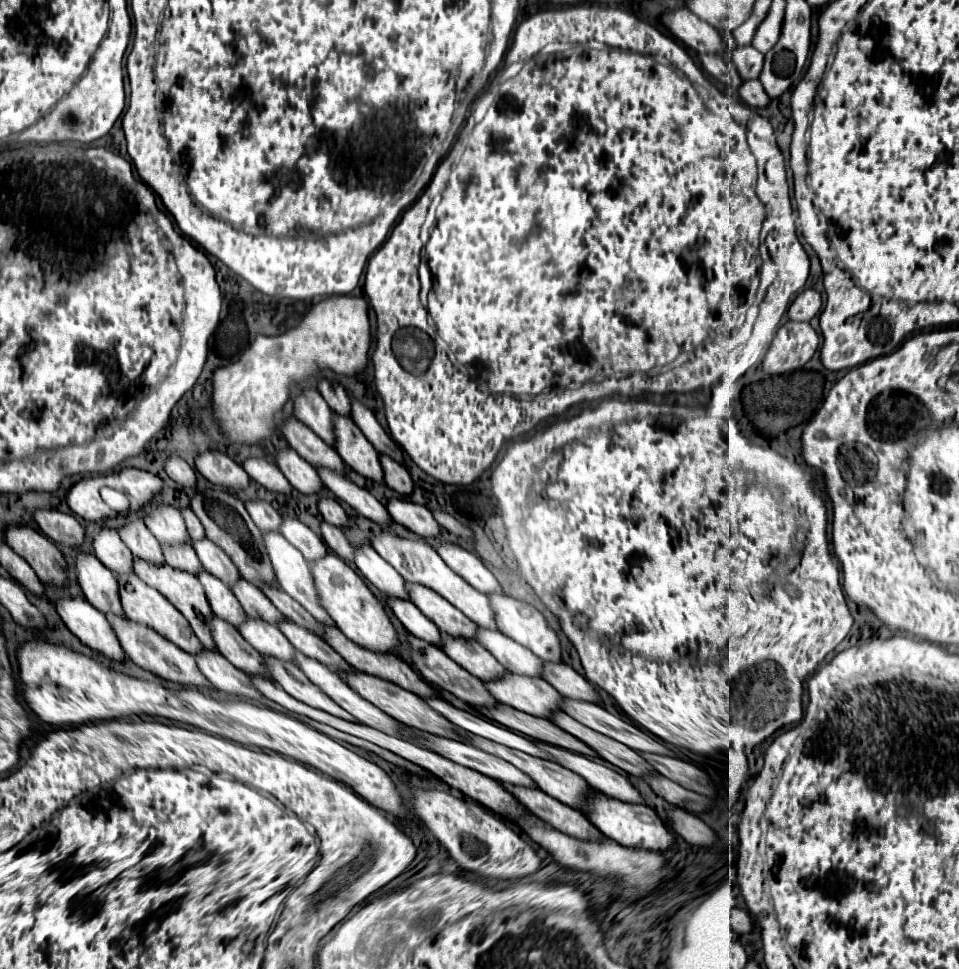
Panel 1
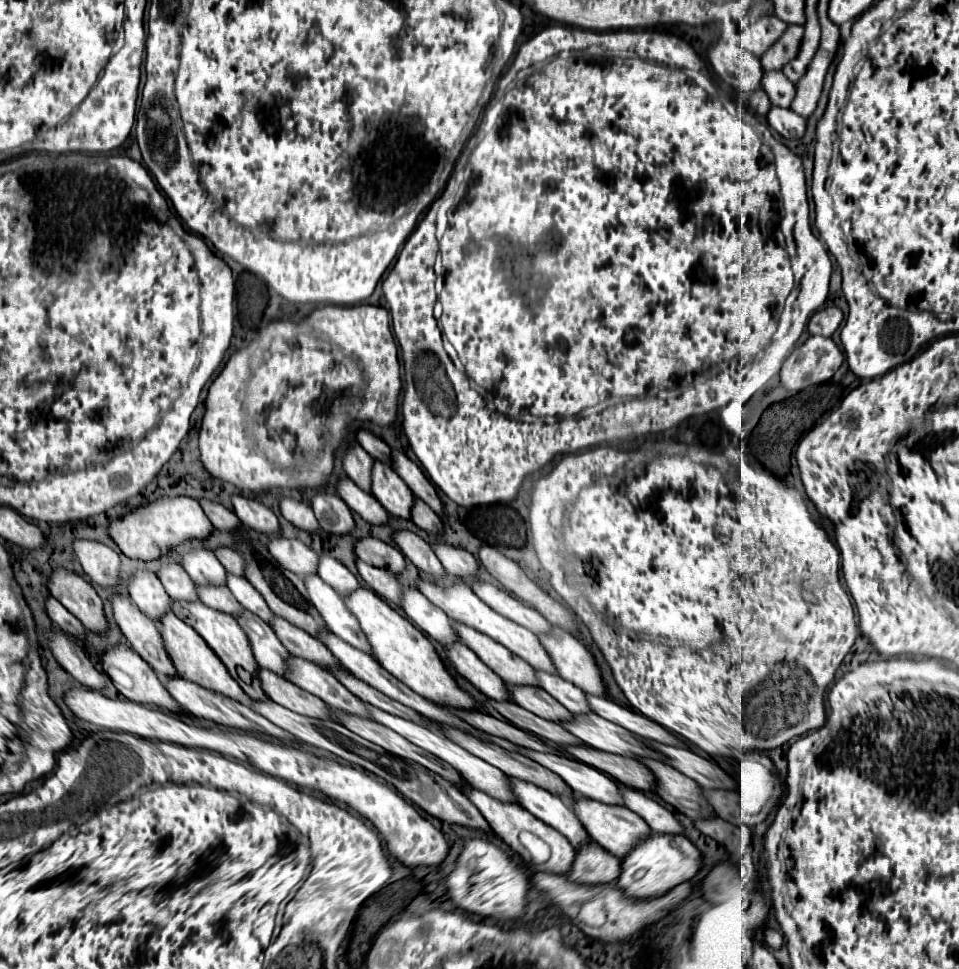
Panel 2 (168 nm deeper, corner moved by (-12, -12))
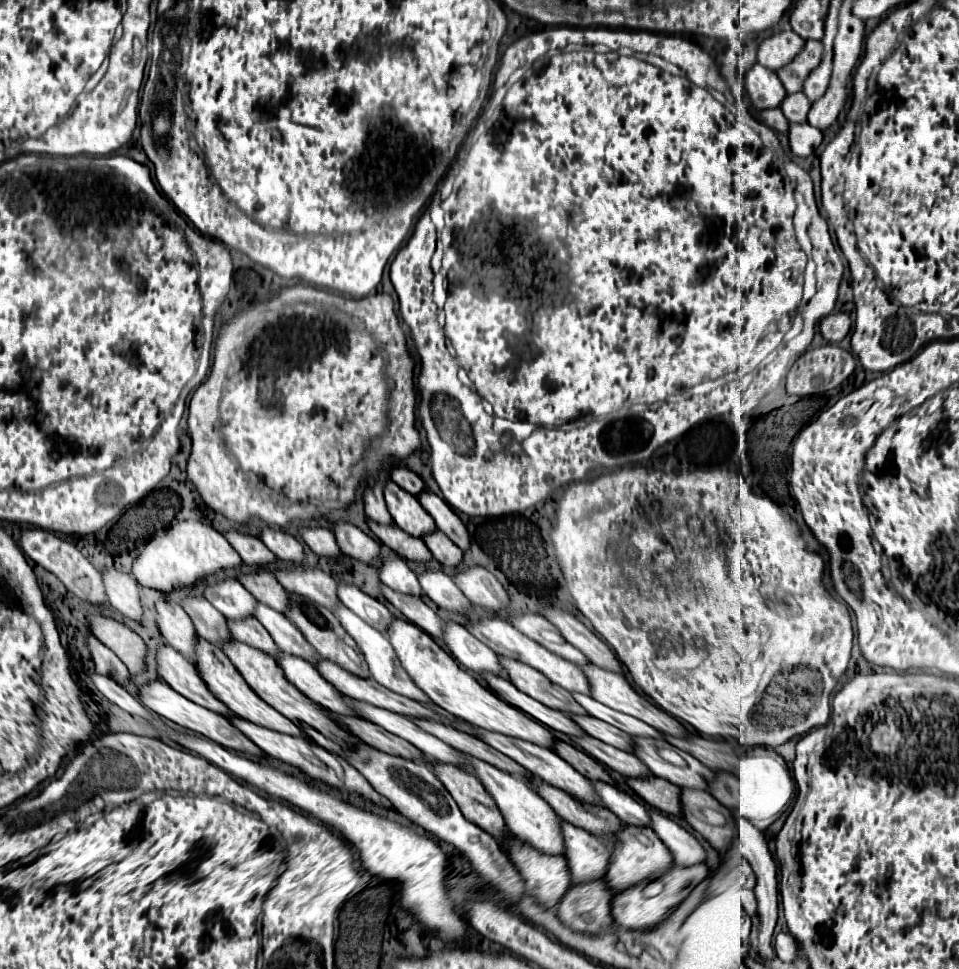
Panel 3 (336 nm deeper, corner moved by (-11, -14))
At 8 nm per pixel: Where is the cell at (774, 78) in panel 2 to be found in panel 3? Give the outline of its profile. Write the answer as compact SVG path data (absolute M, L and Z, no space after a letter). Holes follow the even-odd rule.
M802 92L788 94L786 102L782 102L782 112L792 124L808 122L808 110L810 110L810 100Z

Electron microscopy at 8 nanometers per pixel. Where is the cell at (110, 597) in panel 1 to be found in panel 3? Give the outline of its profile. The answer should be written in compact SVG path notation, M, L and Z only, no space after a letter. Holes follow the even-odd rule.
M162 644L158 648L158 670L160 676L182 696L186 696L188 700L214 710L218 714L226 714L232 718L238 718L236 712L232 712L224 702L220 702L206 686L206 682L200 678L198 670L194 664L190 664L188 658L182 658L182 654L178 654L172 646Z

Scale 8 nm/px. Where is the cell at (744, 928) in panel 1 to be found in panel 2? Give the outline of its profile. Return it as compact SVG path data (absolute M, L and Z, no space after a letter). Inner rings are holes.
M767 928L767 930L763 930L763 942L765 942L769 948L779 950L781 944L783 944L783 936L781 936L781 932Z

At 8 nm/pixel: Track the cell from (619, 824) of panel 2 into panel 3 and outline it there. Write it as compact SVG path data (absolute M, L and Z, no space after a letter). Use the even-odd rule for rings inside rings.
M624 826L624 830L616 834L616 842L612 842L612 846L616 848L616 852L614 852L610 870L606 874L606 886L614 894L620 894L622 890L638 886L642 882L650 882L650 880L658 878L658 874L668 872L672 868L672 864L674 864L672 852L666 848L666 844L650 828Z

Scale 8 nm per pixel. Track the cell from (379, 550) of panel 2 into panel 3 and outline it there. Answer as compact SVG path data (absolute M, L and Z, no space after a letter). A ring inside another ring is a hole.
M402 558L386 560L380 570L380 580L382 580L382 584L386 584L388 588L392 588L396 592L422 596L422 588L418 584L416 574L408 568L408 564Z

